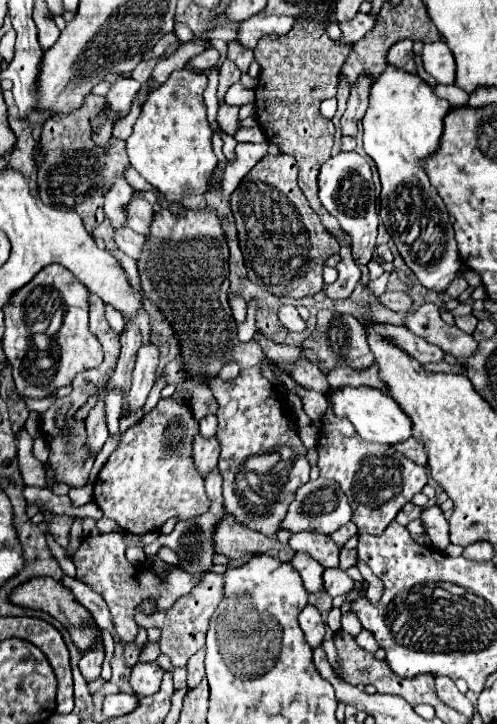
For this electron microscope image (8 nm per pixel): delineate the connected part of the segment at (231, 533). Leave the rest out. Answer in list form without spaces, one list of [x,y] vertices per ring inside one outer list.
[[[224,512],[224,520],[216,524],[216,536],[212,536],[212,546],[216,546],[216,554],[224,554],[230,562],[242,562],[244,558],[264,552],[276,556],[282,562],[290,562],[294,550],[288,544],[282,544],[276,534],[264,536],[260,532],[252,532],[234,520],[230,512]]]

